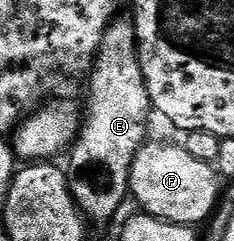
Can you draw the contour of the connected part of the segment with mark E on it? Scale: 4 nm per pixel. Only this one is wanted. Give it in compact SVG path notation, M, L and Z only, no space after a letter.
M117 17L108 24L106 33L102 37L102 45L100 46L100 52L96 54L96 62L92 65L90 72L90 78L88 83L88 115L83 116L80 130L76 137L76 142L72 144L70 150L67 152L66 158L68 158L68 167L66 166L66 174L68 176L68 188L70 193L74 197L76 207L84 216L85 220L89 224L95 225L95 223L108 223L116 215L116 210L123 205L124 202L129 202L130 192L128 190L128 181L130 177L130 169L132 168L132 162L136 154L140 152L141 147L144 146L148 135L148 114L153 114L154 108L150 101L150 93L146 89L146 81L142 77L142 65L140 64L140 52L138 50L138 44L136 41L136 25L131 18L124 19L125 17Z

